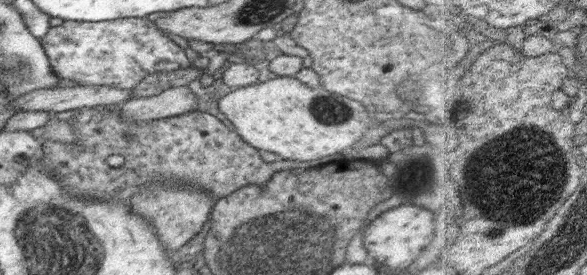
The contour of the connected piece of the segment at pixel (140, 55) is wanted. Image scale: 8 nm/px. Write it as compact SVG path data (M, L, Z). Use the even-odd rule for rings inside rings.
M127 17L115 20L97 22L63 21L59 26L53 25L45 36L40 38L40 44L50 61L52 71L61 82L76 83L81 86L116 86L117 88L134 88L151 72L157 72L157 64L175 62L181 67L189 67L185 50L175 44L163 31L159 31L156 23L147 18Z

